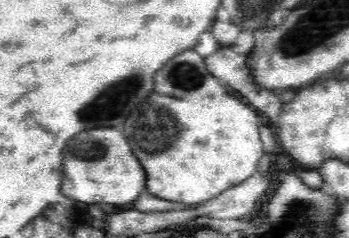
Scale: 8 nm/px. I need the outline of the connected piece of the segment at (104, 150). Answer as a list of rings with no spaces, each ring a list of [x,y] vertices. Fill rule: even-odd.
[[[101,126],[81,132],[77,136],[71,138],[71,142],[67,144],[63,158],[61,158],[62,178],[61,178],[61,193],[67,198],[73,198],[74,201],[81,200],[89,204],[113,204],[120,206],[130,203],[139,198],[139,194],[146,189],[147,174],[143,166],[137,162],[137,158],[133,156],[130,144],[127,142],[124,134],[121,134],[122,129],[118,127]]]

